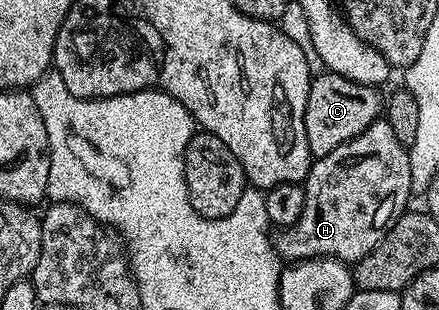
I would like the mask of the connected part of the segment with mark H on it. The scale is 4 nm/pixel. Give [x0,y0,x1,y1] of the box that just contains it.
[274,118,413,262]

